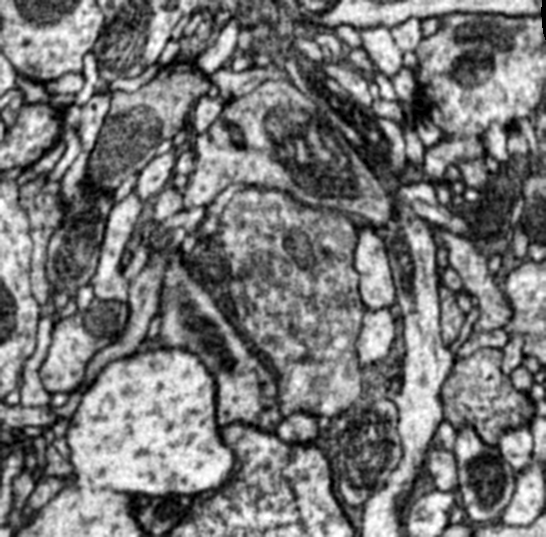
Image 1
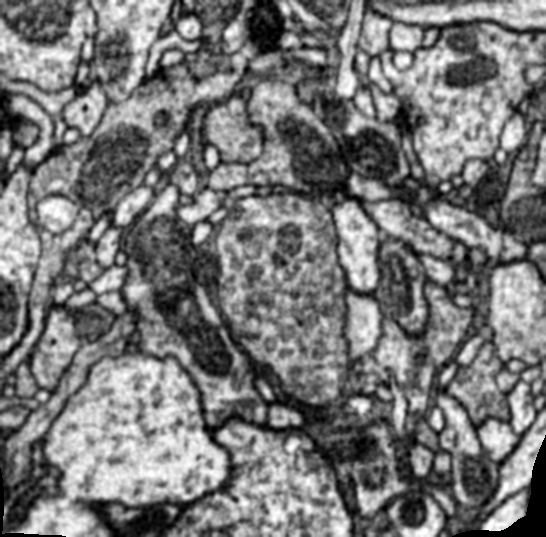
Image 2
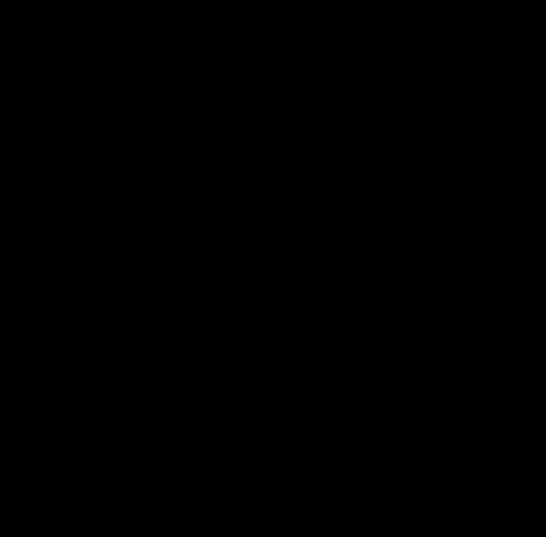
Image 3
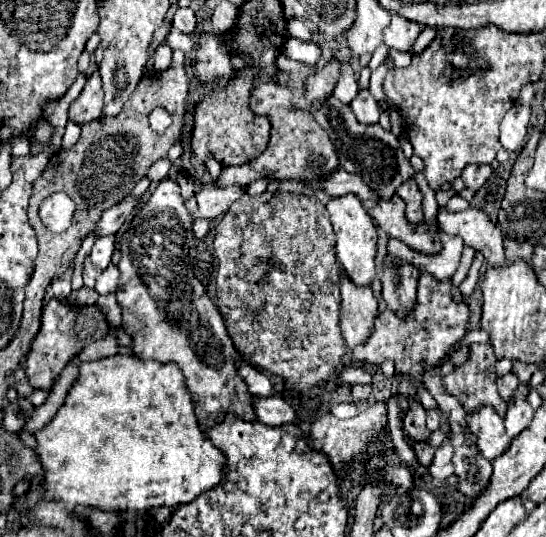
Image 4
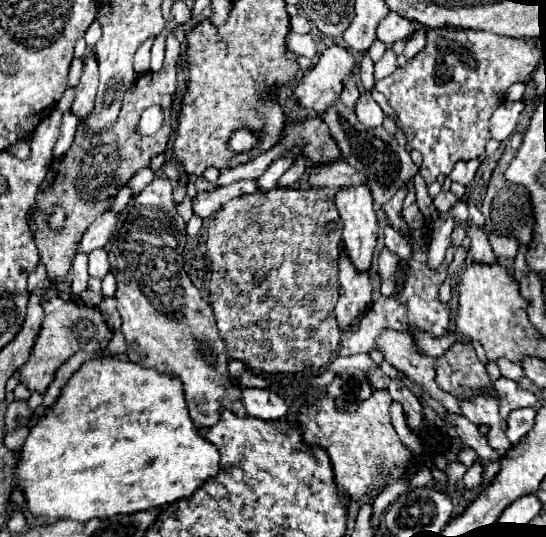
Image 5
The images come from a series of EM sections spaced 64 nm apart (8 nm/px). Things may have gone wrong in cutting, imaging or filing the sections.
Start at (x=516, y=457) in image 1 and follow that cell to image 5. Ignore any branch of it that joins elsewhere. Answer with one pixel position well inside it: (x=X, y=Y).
(x=483, y=410)

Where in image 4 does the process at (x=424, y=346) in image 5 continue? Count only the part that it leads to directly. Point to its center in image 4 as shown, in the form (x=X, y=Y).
(x=480, y=336)

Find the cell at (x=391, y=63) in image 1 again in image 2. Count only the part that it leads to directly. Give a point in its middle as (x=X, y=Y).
(x=374, y=39)

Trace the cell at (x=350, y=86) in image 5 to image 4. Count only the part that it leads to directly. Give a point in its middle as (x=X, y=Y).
(x=347, y=89)

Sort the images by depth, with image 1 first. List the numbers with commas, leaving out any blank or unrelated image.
1, 2, 4, 5

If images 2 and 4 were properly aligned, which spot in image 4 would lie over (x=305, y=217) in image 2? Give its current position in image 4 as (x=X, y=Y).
(x=305, y=217)

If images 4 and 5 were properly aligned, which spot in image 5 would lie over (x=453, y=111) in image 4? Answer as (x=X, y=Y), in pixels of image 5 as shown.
(x=447, y=109)

